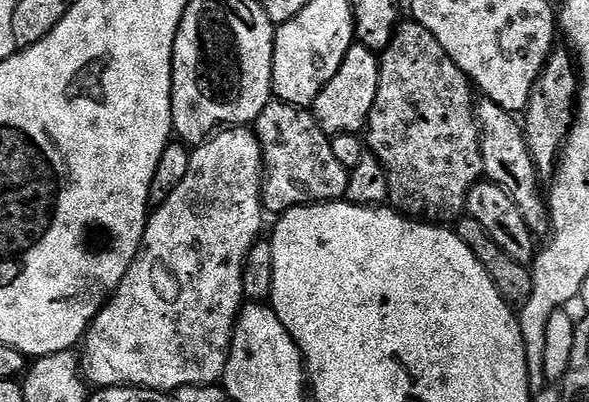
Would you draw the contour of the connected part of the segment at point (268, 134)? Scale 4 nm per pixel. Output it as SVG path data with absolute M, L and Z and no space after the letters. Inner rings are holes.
M274 98L269 101L263 114L259 114L255 131L261 139L262 151L265 154L263 199L270 213L280 214L300 204L337 202L348 193L350 169L345 168L343 162L339 162L330 133L321 128L321 123L308 107L300 108L297 104L288 104L285 100Z

